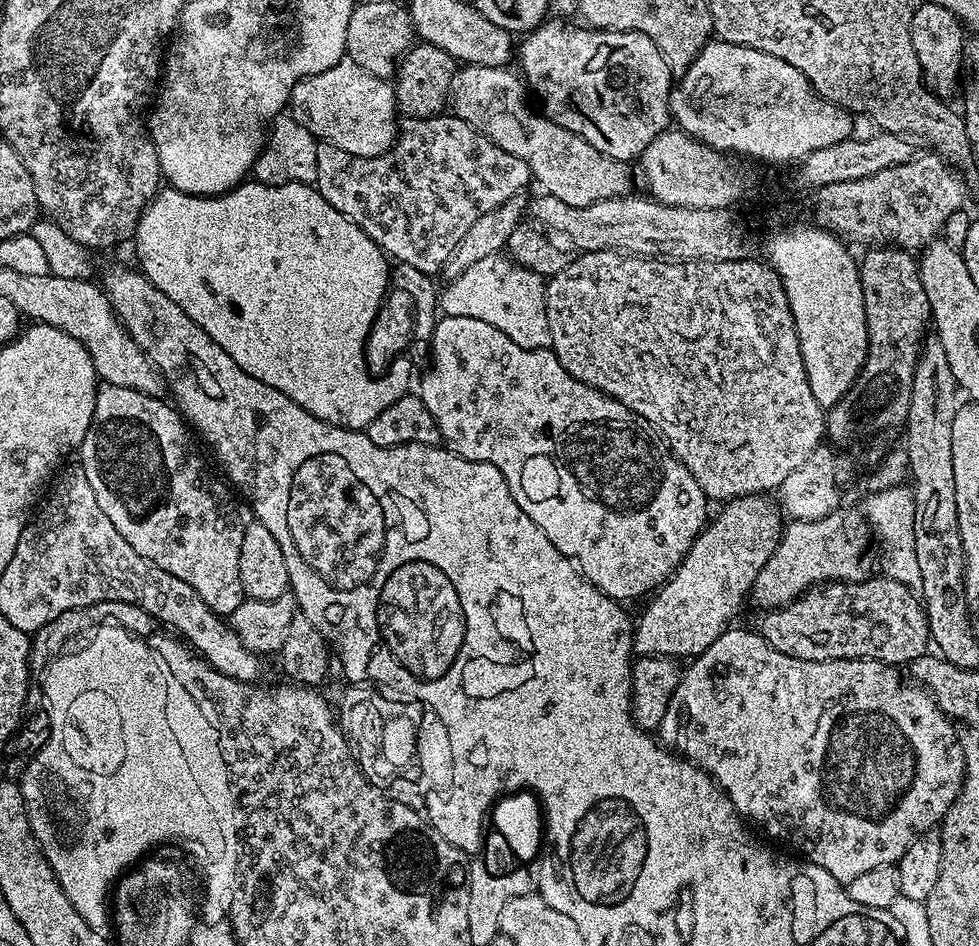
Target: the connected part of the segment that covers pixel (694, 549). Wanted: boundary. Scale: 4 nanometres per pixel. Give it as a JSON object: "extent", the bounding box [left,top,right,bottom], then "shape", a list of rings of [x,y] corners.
{"extent":[634,494,782,658],"shape":[[[749,494],[727,501],[721,508],[724,509],[717,514],[716,521],[713,524],[711,521],[701,531],[684,556],[684,561],[660,585],[655,595],[647,601],[649,604],[645,606],[640,620],[638,616],[635,621],[634,652],[637,657],[695,658],[702,655],[724,633],[725,628],[733,623],[732,615],[751,593],[752,583],[758,578],[762,566],[770,562],[770,554],[774,554],[782,531],[782,509],[779,503],[768,494]]]}

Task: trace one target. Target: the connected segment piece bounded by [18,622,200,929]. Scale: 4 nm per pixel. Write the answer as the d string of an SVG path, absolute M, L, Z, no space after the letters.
M113 622L102 623L87 637L88 644L81 646L77 652L65 651L49 662L49 666L42 675L44 682L44 696L48 699L46 709L49 714L49 740L35 755L27 761L24 768L24 777L19 777L20 793L26 806L26 814L30 822L30 830L46 858L50 862L50 870L54 870L56 880L62 886L69 903L82 914L82 922L91 928L104 926L104 889L105 884L115 876L116 869L121 864L136 856L141 849L147 849L152 841L160 840L160 836L168 836L168 832L180 832L180 804L188 804L192 800L192 808L200 804L196 800L196 784L189 779L188 771L181 761L180 752L176 743L170 738L164 716L164 680L170 677L163 664L158 660L154 650L151 650L147 639L136 636L127 629Z

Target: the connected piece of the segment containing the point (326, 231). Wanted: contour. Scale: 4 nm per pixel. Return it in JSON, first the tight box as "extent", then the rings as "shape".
{"extent":[134,182,412,429],"shape":[[[241,182],[237,184],[235,188],[231,188],[228,192],[223,192],[220,196],[191,196],[171,186],[161,187],[156,197],[153,198],[147,208],[145,208],[136,227],[134,245],[136,244],[136,256],[140,259],[140,264],[138,263],[139,271],[143,272],[147,280],[154,286],[158,286],[158,290],[162,290],[162,294],[166,294],[166,298],[178,302],[178,306],[182,306],[182,310],[186,310],[186,314],[190,314],[190,318],[194,318],[194,322],[198,322],[198,326],[202,326],[202,330],[206,330],[206,334],[210,334],[210,338],[214,338],[214,342],[218,342],[218,346],[222,346],[222,350],[226,350],[226,354],[230,354],[230,358],[234,358],[234,362],[238,362],[238,366],[242,366],[242,370],[246,370],[246,374],[250,374],[250,378],[258,378],[262,382],[266,382],[266,386],[274,386],[274,390],[282,390],[282,394],[286,394],[286,398],[298,402],[298,406],[302,406],[302,410],[314,414],[314,418],[318,418],[322,422],[332,424],[336,428],[367,429],[368,424],[374,422],[374,418],[378,418],[378,414],[382,414],[382,410],[386,410],[386,406],[394,406],[394,402],[398,402],[398,398],[409,395],[411,388],[408,387],[412,384],[412,364],[406,360],[407,358],[399,358],[393,361],[388,372],[382,377],[372,377],[371,374],[367,372],[367,366],[364,364],[364,343],[367,340],[367,332],[375,320],[376,311],[380,308],[380,304],[385,298],[385,293],[388,292],[390,288],[389,257],[349,218],[349,216],[344,216],[338,210],[334,210],[334,206],[330,206],[330,202],[326,202],[326,198],[322,198],[322,194],[317,192],[313,185],[299,184],[298,182],[290,182],[289,184],[248,183],[249,182]]]}

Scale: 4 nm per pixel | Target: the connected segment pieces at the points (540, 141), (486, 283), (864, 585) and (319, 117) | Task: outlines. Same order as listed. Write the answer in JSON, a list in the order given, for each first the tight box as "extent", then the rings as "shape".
[{"extent":[448,64,633,206],"shape":[[[477,64],[457,70],[448,87],[451,115],[467,120],[486,138],[502,146],[506,154],[522,158],[532,172],[532,180],[540,183],[547,195],[558,198],[558,202],[566,202],[566,206],[590,206],[606,198],[627,196],[633,191],[632,172],[628,169],[631,167],[625,161],[594,150],[586,138],[578,138],[578,134],[558,126],[535,107],[532,109],[524,101],[526,88],[521,77],[515,71],[508,71],[512,70]]]},{"extent":[438,254,551,348],"shape":[[[507,254],[482,258],[474,262],[474,266],[466,266],[462,274],[451,277],[447,283],[438,296],[438,308],[443,315],[490,322],[490,326],[502,330],[506,338],[518,342],[523,348],[551,345],[550,322],[546,318],[544,301],[545,281],[519,260]]]},{"extent":[758,575,930,666],"shape":[[[877,575],[877,580],[865,578],[859,582],[825,582],[817,587],[809,588],[803,592],[796,600],[791,600],[789,604],[783,604],[780,608],[774,608],[763,613],[764,616],[758,625],[758,631],[762,638],[766,638],[768,645],[774,650],[778,650],[782,654],[790,654],[794,658],[806,658],[814,662],[822,662],[823,660],[849,660],[850,658],[858,658],[859,660],[880,660],[883,664],[893,666],[908,666],[913,660],[917,660],[920,656],[925,655],[930,648],[930,639],[927,626],[927,615],[924,612],[924,606],[921,597],[917,595],[911,588],[907,588],[902,582],[897,580],[889,580],[887,576]]]},{"extent":[288,56,398,157],"shape":[[[345,56],[328,70],[304,76],[295,84],[288,103],[290,115],[300,126],[305,126],[317,141],[338,146],[354,157],[380,157],[390,147],[398,135],[398,109],[393,85],[381,76],[363,70],[353,59]]]}]

